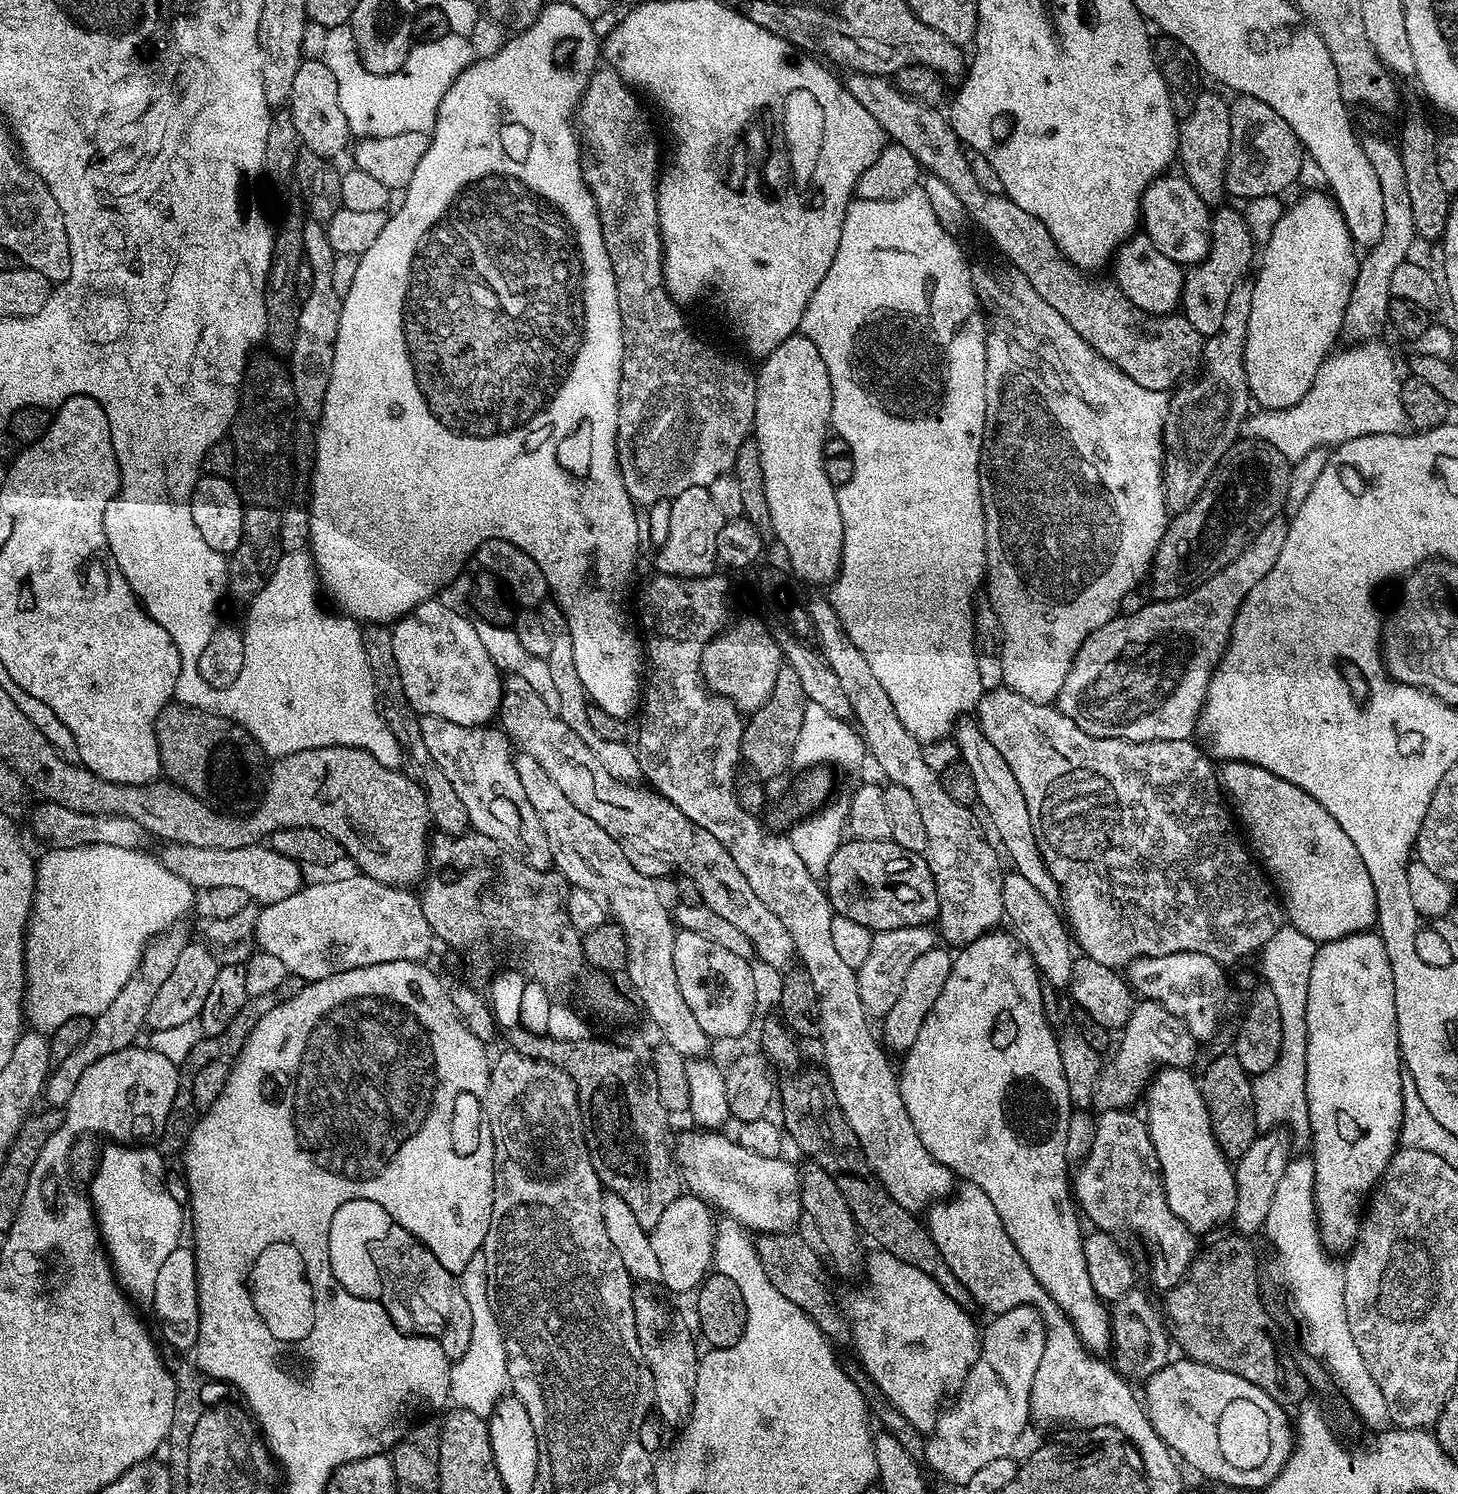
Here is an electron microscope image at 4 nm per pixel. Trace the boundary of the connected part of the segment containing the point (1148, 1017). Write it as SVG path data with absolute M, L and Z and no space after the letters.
M1149 998L1141 1002L1133 1003L1130 1018L1125 1022L1122 1031L1119 1033L1120 1045L1112 1056L1112 1061L1104 1068L1104 1073L1099 1073L1094 1084L1094 1104L1097 1109L1127 1109L1136 1099L1141 1099L1146 1085L1151 1081L1154 1073L1161 1066L1165 1068L1187 1068L1191 1069L1192 1059L1196 1056L1198 1041L1188 1029L1188 1023L1166 1010L1159 1000Z

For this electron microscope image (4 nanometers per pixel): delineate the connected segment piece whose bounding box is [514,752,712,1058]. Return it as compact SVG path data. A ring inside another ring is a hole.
M517 753L514 758L515 769L518 770L519 782L526 793L527 801L530 802L542 824L543 832L546 834L547 846L550 848L553 867L567 880L571 887L582 890L590 890L596 893L608 904L609 913L613 921L623 928L626 935L627 966L625 975L628 976L634 986L647 1014L652 1018L657 1028L662 1032L663 1041L668 1042L675 1050L678 1050L685 1058L702 1058L708 1052L711 1039L702 1030L698 1020L686 1005L682 990L678 987L678 976L674 971L674 938L677 929L671 911L666 910L664 902L656 886L657 881L630 865L629 859L621 851L618 842L611 838L610 834L603 830L592 818L578 810L576 806L562 792L550 774L542 769L536 759L524 753Z

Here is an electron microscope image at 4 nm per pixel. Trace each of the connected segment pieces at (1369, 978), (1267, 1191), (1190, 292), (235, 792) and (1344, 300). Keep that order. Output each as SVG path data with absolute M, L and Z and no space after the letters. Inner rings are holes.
M1369 930L1366 932L1355 932L1349 936L1343 936L1337 940L1330 940L1321 943L1316 950L1314 958L1314 966L1310 966L1310 990L1306 993L1306 1102L1308 1103L1308 1117L1310 1118L1310 1155L1316 1173L1314 1174L1314 1192L1316 1194L1316 1223L1320 1225L1320 1238L1324 1241L1324 1247L1329 1253L1336 1252L1347 1253L1349 1249L1356 1243L1356 1236L1360 1233L1360 1222L1362 1219L1362 1209L1365 1207L1366 1201L1372 1195L1372 1189L1380 1182L1380 1175L1386 1170L1386 1166L1390 1162L1390 1158L1396 1153L1396 1149L1400 1144L1400 1127L1402 1126L1402 1118L1404 1117L1404 1076L1402 1075L1402 1061L1400 1059L1400 1043L1398 1042L1398 1018L1394 1010L1394 974L1390 974L1390 958L1386 958L1386 946L1382 946L1382 938L1379 931Z
M1264 1130L1257 1135L1255 1142L1242 1154L1242 1158L1235 1161L1234 1169L1237 1184L1237 1201L1234 1203L1234 1210L1231 1216L1231 1223L1236 1223L1235 1231L1241 1236L1251 1237L1252 1232L1259 1233L1266 1222L1266 1214L1270 1214L1270 1202L1274 1198L1274 1190L1278 1186L1278 1178L1282 1178L1282 1170L1286 1170L1290 1159L1288 1153L1288 1144L1290 1148L1290 1136L1284 1130Z
M1221 207L1211 217L1211 248L1200 264L1191 265L1184 278L1182 315L1204 338L1218 334L1222 318L1226 314L1226 302L1230 302L1230 290L1245 279L1244 271L1252 260L1254 245L1243 215L1235 207Z
M170 702L156 719L156 741L163 775L171 783L187 790L197 801L205 800L203 803L208 806L225 804L228 810L248 810L254 802L259 801L264 790L266 757L260 751L258 741L242 726L232 723L225 716Z
M1323 191L1321 192L1322 193L1312 192L1309 196L1302 197L1293 208L1289 207L1284 211L1282 218L1278 218L1278 222L1270 234L1270 242L1266 242L1262 246L1264 257L1260 260L1260 273L1257 274L1256 280L1253 279L1251 281L1252 297L1250 298L1250 322L1246 326L1244 365L1246 366L1246 382L1248 383L1251 399L1255 401L1255 403L1257 400L1257 402L1260 403L1257 405L1264 410L1289 408L1299 402L1306 394L1306 390L1310 390L1310 386L1314 382L1314 378L1318 374L1322 362L1328 359L1330 353L1337 347L1336 339L1341 339L1344 330L1346 306L1350 302L1352 284L1356 281L1358 265L1358 253L1356 254L1356 251L1358 251L1358 248L1352 239L1350 230L1346 226L1344 215L1340 212L1339 206L1337 206L1331 195L1325 194Z

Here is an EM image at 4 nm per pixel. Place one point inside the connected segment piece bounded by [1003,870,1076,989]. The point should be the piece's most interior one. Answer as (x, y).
(1038, 923)

